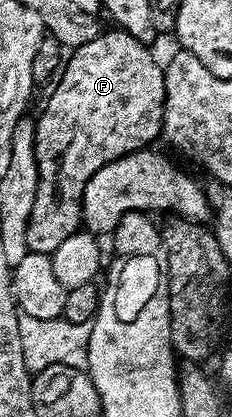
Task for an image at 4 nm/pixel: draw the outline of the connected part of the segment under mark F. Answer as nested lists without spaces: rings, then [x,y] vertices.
[[[112,27],[112,30],[102,31],[90,43],[80,45],[71,50],[72,58],[65,60],[62,65],[62,72],[55,82],[56,90],[48,97],[48,102],[44,105],[40,117],[35,118],[36,122],[36,162],[38,163],[38,191],[34,195],[34,207],[30,211],[30,219],[26,227],[26,247],[29,253],[51,254],[52,250],[57,249],[70,235],[74,235],[81,228],[82,218],[80,215],[80,204],[82,195],[86,191],[86,183],[106,163],[117,161],[120,157],[125,157],[128,153],[137,152],[145,147],[151,146],[155,137],[161,136],[164,128],[164,70],[161,62],[156,62],[152,58],[152,53],[148,50],[149,46],[145,42],[134,39],[126,30],[119,27]]]

